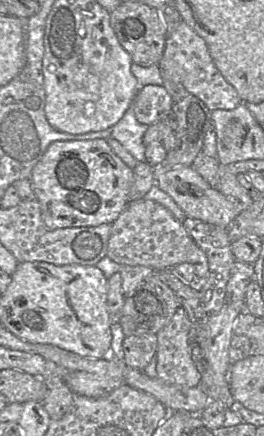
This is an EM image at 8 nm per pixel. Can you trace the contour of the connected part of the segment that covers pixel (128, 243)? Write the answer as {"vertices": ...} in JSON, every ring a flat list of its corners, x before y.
{"vertices":[[142,198,130,201,112,223,107,256,121,266,147,266,159,272,186,263,191,242,194,241,183,223,168,209,155,201]]}

